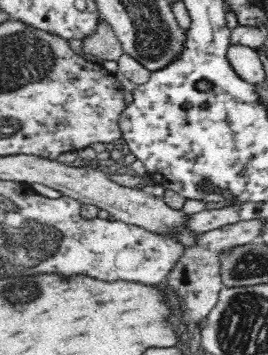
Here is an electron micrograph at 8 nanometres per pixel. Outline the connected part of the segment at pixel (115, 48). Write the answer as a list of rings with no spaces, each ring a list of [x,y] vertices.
[[[103,19],[100,20],[94,36],[82,43],[84,52],[92,54],[92,56],[98,56],[104,61],[117,61],[125,53],[116,31]]]

